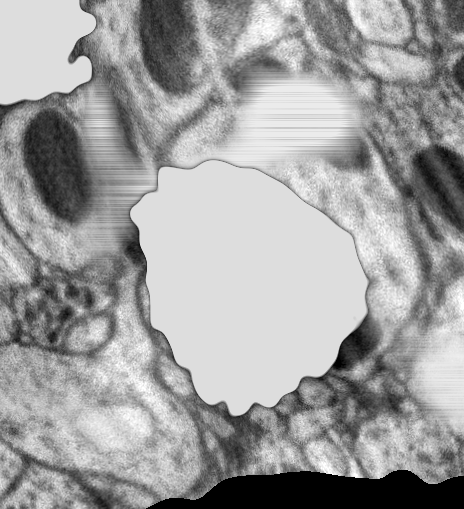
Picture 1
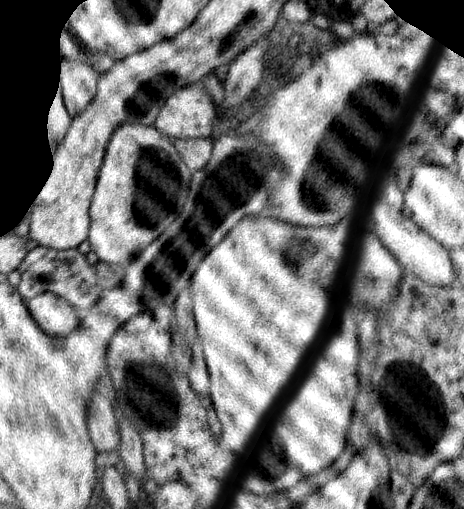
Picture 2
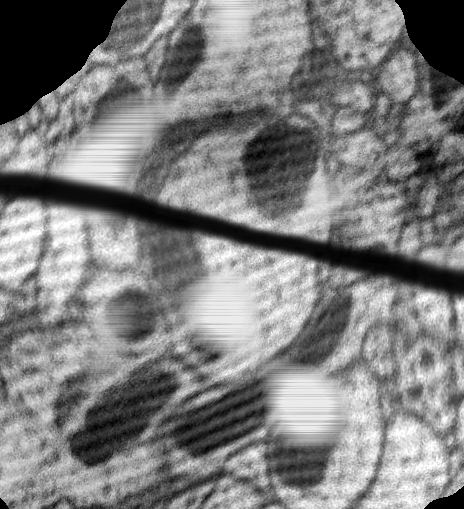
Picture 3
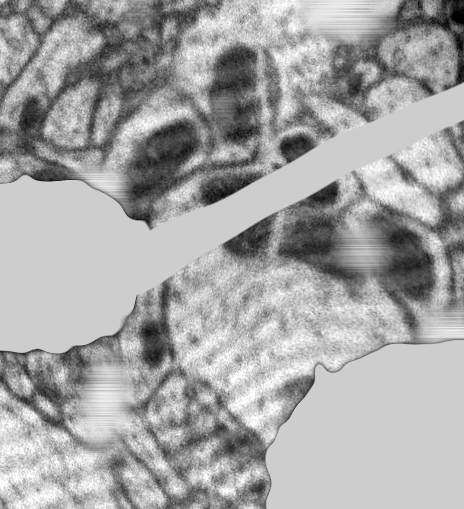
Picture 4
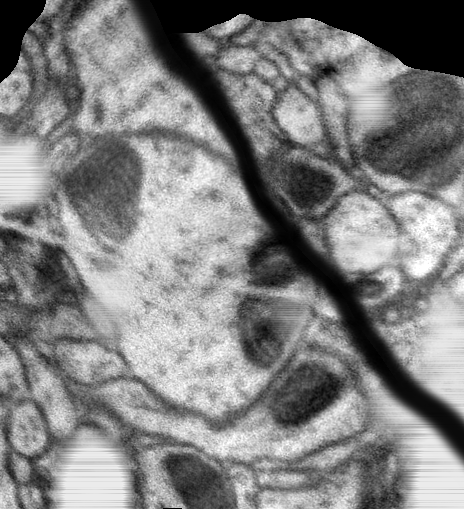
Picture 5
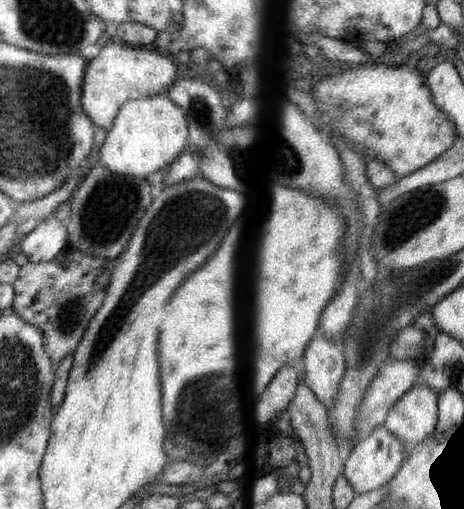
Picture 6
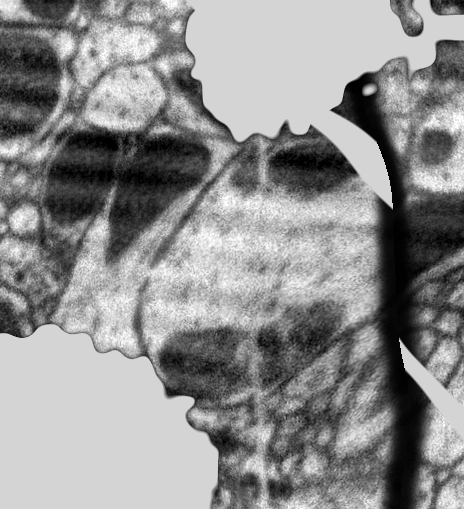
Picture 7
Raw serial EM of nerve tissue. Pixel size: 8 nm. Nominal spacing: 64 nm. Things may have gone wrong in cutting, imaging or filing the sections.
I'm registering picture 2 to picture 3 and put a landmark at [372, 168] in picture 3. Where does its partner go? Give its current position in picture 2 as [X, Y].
[203, 481]

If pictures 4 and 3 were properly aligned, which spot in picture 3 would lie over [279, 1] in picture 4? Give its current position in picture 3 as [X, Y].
[21, 452]

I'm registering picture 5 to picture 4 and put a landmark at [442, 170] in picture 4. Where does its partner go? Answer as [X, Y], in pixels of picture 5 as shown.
[352, 209]

